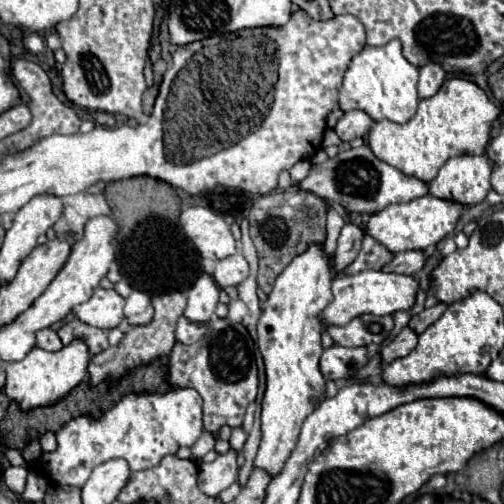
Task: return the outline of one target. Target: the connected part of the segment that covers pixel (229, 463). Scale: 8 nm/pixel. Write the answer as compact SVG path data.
M229 450L225 454L217 456L213 462L209 462L209 464L203 462L199 466L199 488L207 496L217 496L221 490L225 490L233 482L237 482L237 472L239 472L237 452Z

